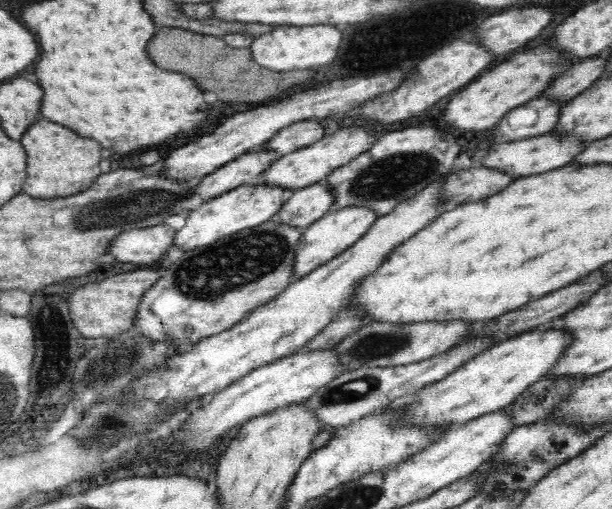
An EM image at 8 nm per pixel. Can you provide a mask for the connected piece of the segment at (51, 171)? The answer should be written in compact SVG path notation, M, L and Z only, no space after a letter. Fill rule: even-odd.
M38 120L22 136L22 146L28 154L28 178L24 182L24 192L34 198L72 196L90 188L100 170L102 146L96 140L76 136L72 130L52 124L48 120ZM58 190L58 192L56 192Z

